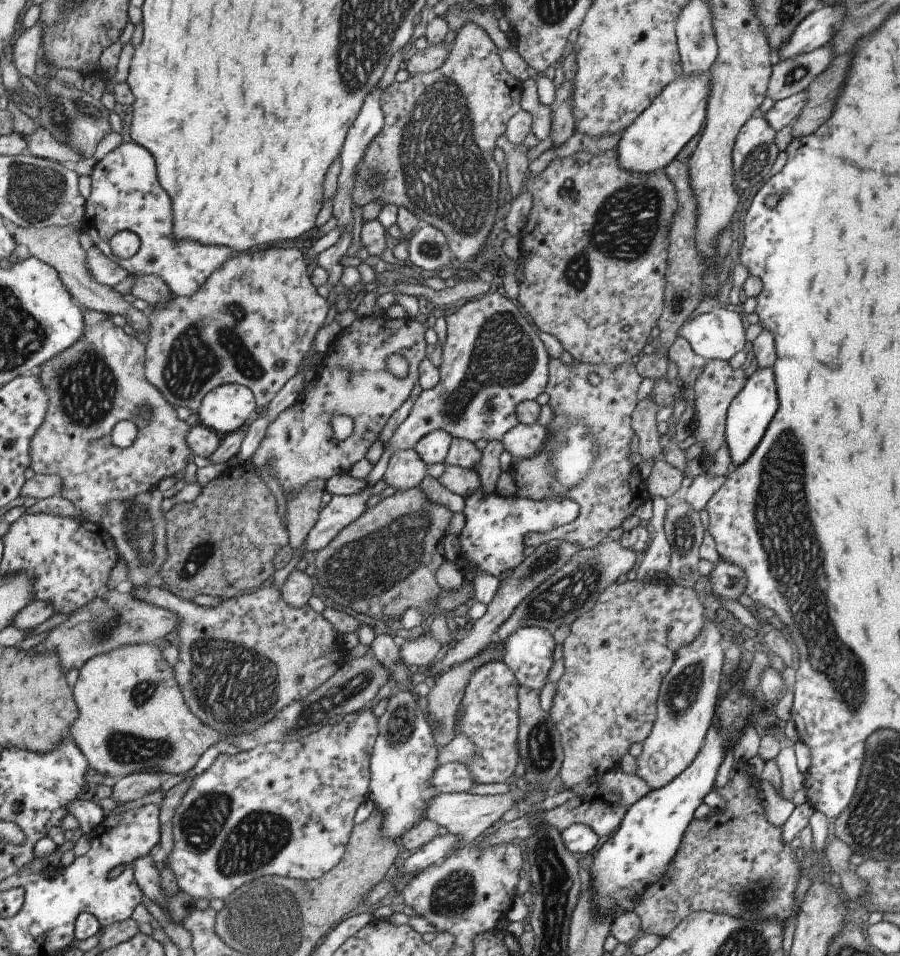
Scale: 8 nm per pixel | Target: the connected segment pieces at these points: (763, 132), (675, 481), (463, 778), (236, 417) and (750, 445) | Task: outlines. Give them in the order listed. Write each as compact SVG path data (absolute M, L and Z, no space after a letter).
M757 116L757 118L749 117L743 123L730 152L735 189L749 190L749 188L757 186L759 182L763 184L770 177L769 170L771 170L771 166L775 162L775 156L779 152L777 146L773 143L774 134L775 131L761 116Z
M661 458L655 460L650 472L646 478L649 497L656 495L666 497L673 494L680 487L681 472Z
M453 761L436 768L432 785L439 793L463 793L473 786L474 778L463 763Z
M225 383L205 394L196 412L201 425L223 437L243 428L255 410L254 396L246 386Z
M770 368L759 369L747 378L743 388L729 403L724 422L724 443L729 453L731 469L741 466L759 444L769 420L777 408L775 381Z

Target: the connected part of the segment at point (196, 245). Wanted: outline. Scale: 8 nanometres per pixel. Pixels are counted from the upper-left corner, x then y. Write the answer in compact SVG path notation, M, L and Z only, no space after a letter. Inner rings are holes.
M130 141L121 143L96 165L90 174L90 194L86 199L84 216L81 220L81 230L90 236L93 246L97 247L101 254L111 259L115 264L121 266L133 277L144 277L155 275L166 282L172 296L189 296L193 294L205 279L212 273L213 269L220 267L231 254L225 246L202 245L200 242L192 241L190 238L174 237L172 233L172 208L168 194L157 182L156 170L152 154L139 146L136 142ZM121 230L133 232L139 238L138 250L130 258L120 259L111 253L109 249L109 238Z

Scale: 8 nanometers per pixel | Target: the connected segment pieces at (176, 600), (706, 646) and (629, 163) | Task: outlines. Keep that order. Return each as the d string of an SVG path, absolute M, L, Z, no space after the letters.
M157 581L150 583L147 586L137 585L136 587L131 587L129 592L134 599L146 600L152 605L163 607L164 609L169 610L170 613L178 616L178 626L175 628L175 631L179 630L179 644L177 645L178 660L173 667L173 670L182 697L184 698L185 704L189 707L189 710L204 725L210 726L214 731L226 735L231 734L232 732L249 732L268 723L269 720L271 720L285 705L288 705L291 701L297 699L304 699L313 689L319 687L324 680L331 677L344 659L344 650L340 643L340 638L333 630L333 627L323 618L322 613L313 611L308 604L298 609L291 608L280 599L277 587L259 586L257 589L258 591L249 592L249 594L241 594L241 596L225 599L220 606L215 608L195 606L191 601L181 600L178 596L171 594L171 592L165 589Z
M705 620L701 632L686 647L682 647L676 654L668 673L662 678L656 700L656 715L649 734L641 743L641 752L635 757L634 775L641 778L650 791L661 788L675 778L689 766L696 757L704 741L706 730L714 715L714 702L717 687L721 679L721 664L723 664L723 648L721 648L721 634L717 628L717 620L713 624Z
M708 72L696 77L679 75L667 83L639 116L620 134L615 158L621 170L630 173L662 171L705 121L706 98L709 94Z

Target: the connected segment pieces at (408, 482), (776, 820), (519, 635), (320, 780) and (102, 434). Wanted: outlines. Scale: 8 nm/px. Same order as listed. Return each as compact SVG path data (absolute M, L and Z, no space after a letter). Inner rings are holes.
M411 447L403 450L398 450L388 458L382 478L387 483L387 486L397 488L396 492L401 492L403 490L413 489L414 487L417 487L424 476L426 476L425 464L419 458L419 455L416 453L414 447Z
M759 779L758 797L762 802L764 819L776 827L782 826L795 807L791 801L780 797L778 790L765 779Z
M521 627L504 641L501 661L511 669L519 685L539 692L553 662L554 642L549 630Z
M367 704L361 711L344 714L338 724L322 726L317 732L311 733L299 740L286 743L270 742L264 745L257 745L248 751L241 751L234 755L220 753L212 764L201 774L195 775L192 785L187 789L180 804L174 810L171 819L173 835L173 848L169 856L162 856L163 865L167 864L175 875L176 884L179 889L191 895L192 901L205 898L223 900L241 885L254 881L259 876L275 876L308 881L319 878L325 871L335 866L347 844L349 833L353 828L353 814L359 804L364 802L369 782L368 760L371 756L372 746L378 731L378 720L373 715L371 707Z
M93 309L82 312L82 324L84 331L81 337L68 349L54 354L39 365L40 372L35 378L46 392L48 405L40 425L29 439L28 466L35 475L59 477L60 491L57 496L69 500L76 510L83 512L86 521L99 523L111 501L129 500L155 487L161 478L184 470L185 460L193 458L185 444L186 434L191 427L177 419L175 408L146 380L144 346L133 334L125 334L121 327L111 323L111 316ZM141 405L149 405L152 412L152 419L146 425L138 418ZM119 420L132 420L137 424L136 439L128 447L117 448L109 440L109 433Z

